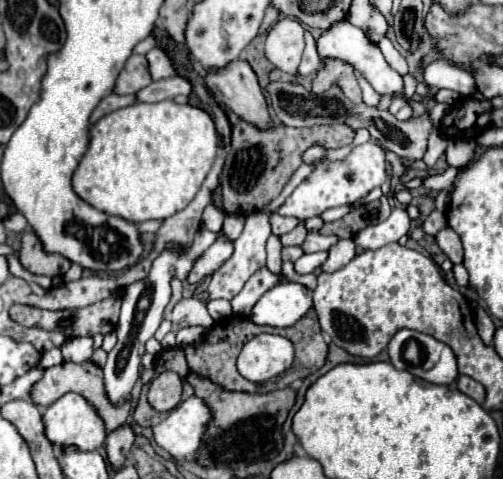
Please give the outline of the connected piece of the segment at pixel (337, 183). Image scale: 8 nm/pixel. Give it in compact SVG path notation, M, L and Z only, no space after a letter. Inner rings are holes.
M365 142L361 146L355 146L347 158L337 160L337 162L325 162L325 154L327 154L327 148L323 144L309 146L303 152L303 162L313 164L315 168L293 190L293 194L281 204L281 208L277 210L281 216L295 216L295 218L319 216L329 208L343 206L343 204L353 204L357 200L365 198L373 188L379 188L387 178L387 174L385 174L385 170L387 170L385 154L373 142Z

